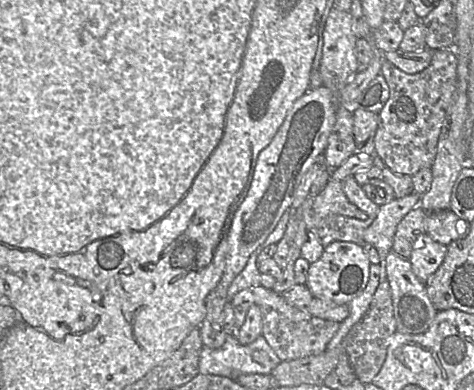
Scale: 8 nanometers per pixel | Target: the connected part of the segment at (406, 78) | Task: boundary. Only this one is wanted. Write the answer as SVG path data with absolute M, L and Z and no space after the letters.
M449 49L434 51L430 65L423 71L408 74L388 61L381 66L381 75L386 80L390 95L378 113L378 128L374 137L375 155L382 167L397 174L414 175L430 168L442 134L449 124L453 96L457 89L457 58Z

